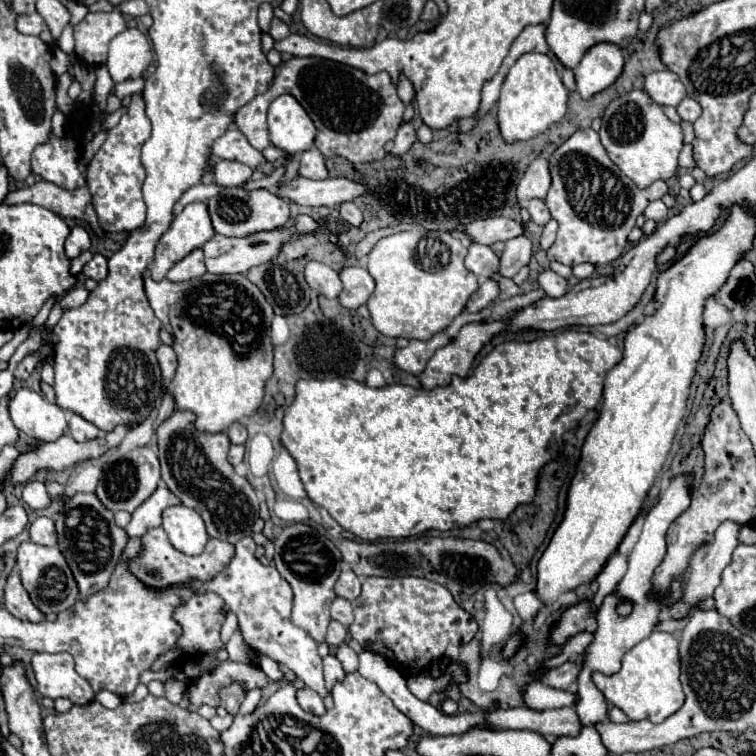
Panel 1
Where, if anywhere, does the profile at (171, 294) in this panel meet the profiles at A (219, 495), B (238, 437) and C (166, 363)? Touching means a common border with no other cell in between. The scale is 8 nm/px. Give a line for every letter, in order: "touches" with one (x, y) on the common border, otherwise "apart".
A: touches (195, 427)
B: touches (232, 424)
C: touches (177, 363)

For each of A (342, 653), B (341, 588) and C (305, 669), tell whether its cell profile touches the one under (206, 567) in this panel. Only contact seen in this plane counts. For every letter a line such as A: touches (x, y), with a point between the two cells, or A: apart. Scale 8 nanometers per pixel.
A: apart
B: apart
C: touches (224, 568)

